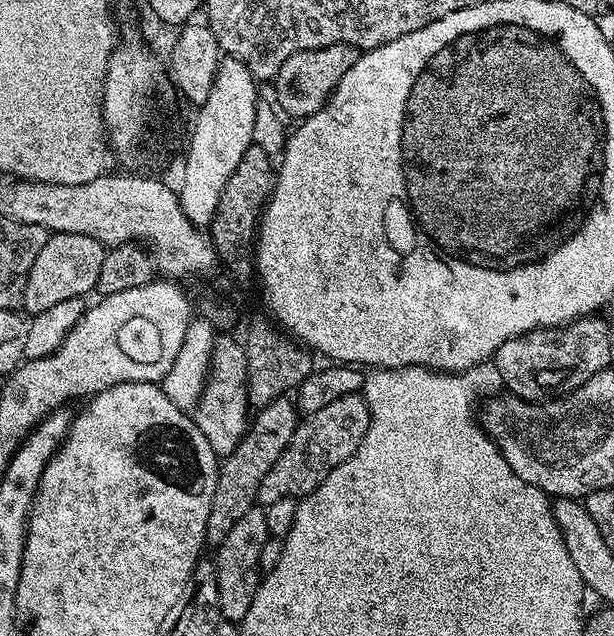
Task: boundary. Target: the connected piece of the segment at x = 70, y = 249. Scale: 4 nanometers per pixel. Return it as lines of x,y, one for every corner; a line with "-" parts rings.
52,234
42,244
42,252
34,260
30,268
30,276
24,289
23,309
35,316
46,312
46,308
54,308
54,304
62,304
71,298
84,298
93,293
98,284
98,272
102,272
102,260
106,247
98,240
81,234

